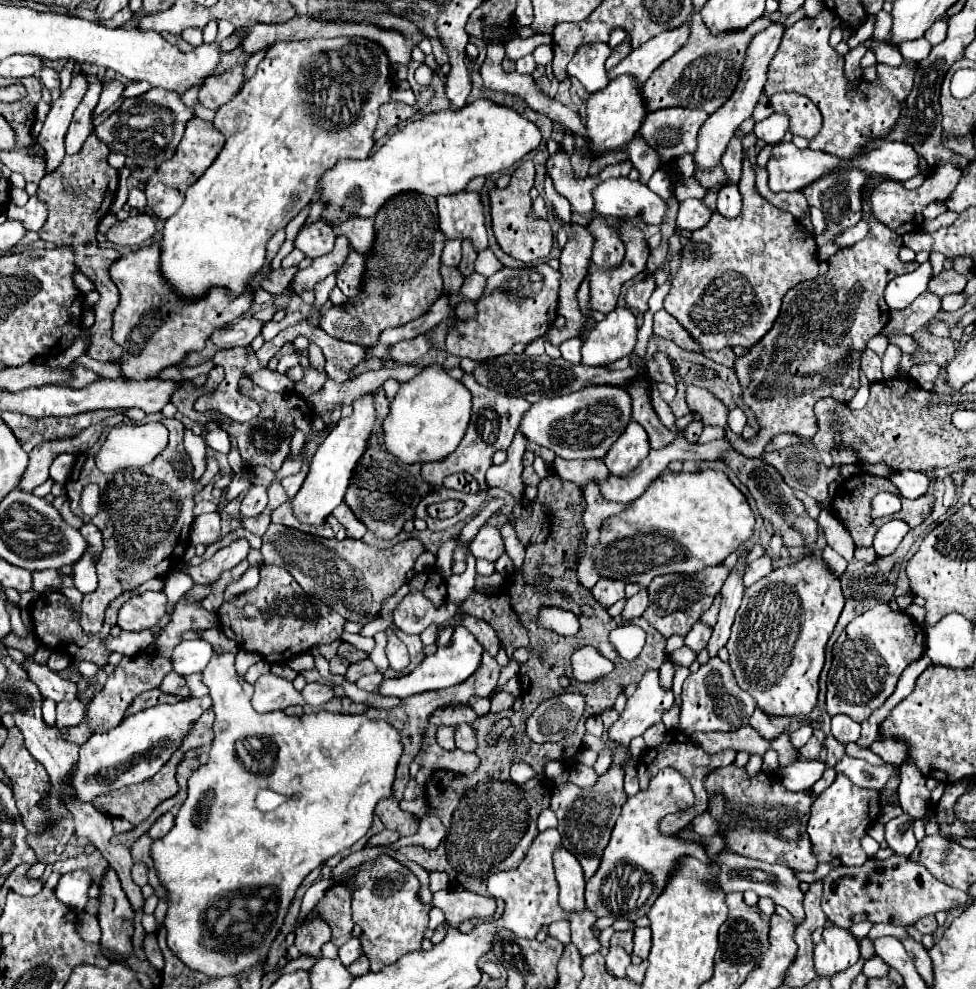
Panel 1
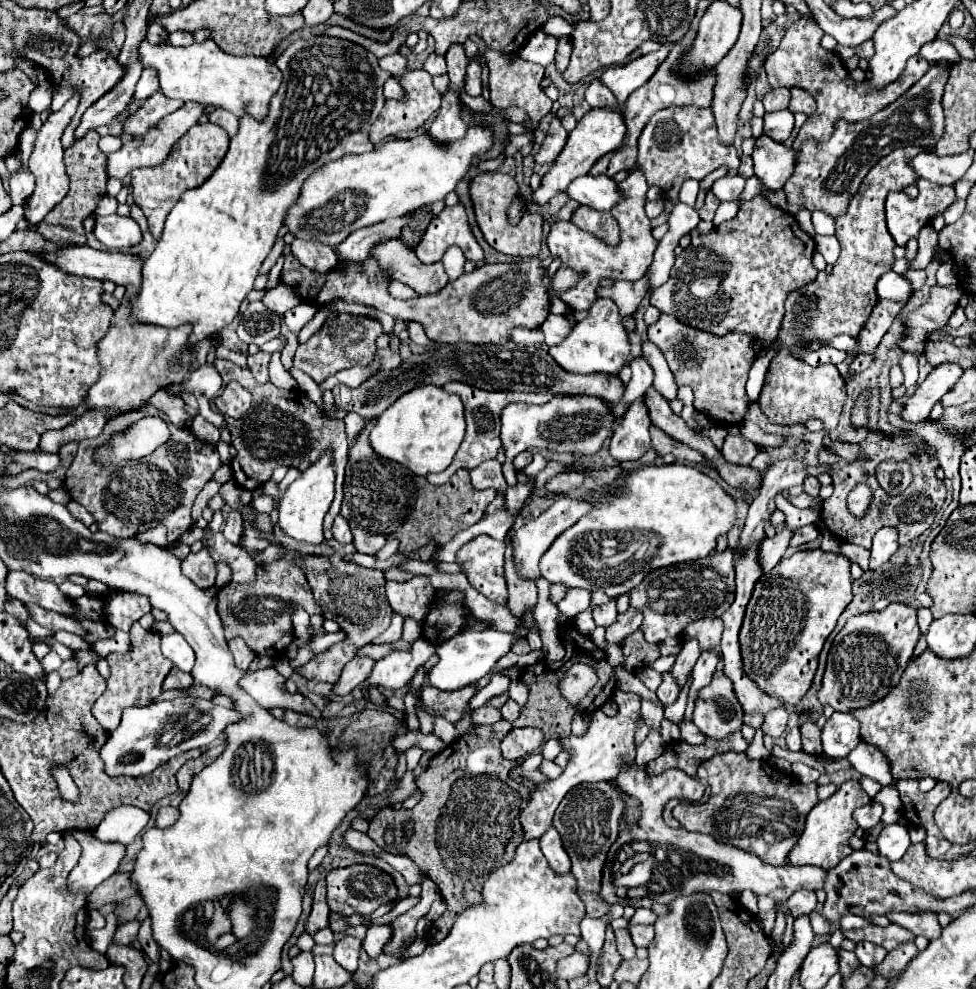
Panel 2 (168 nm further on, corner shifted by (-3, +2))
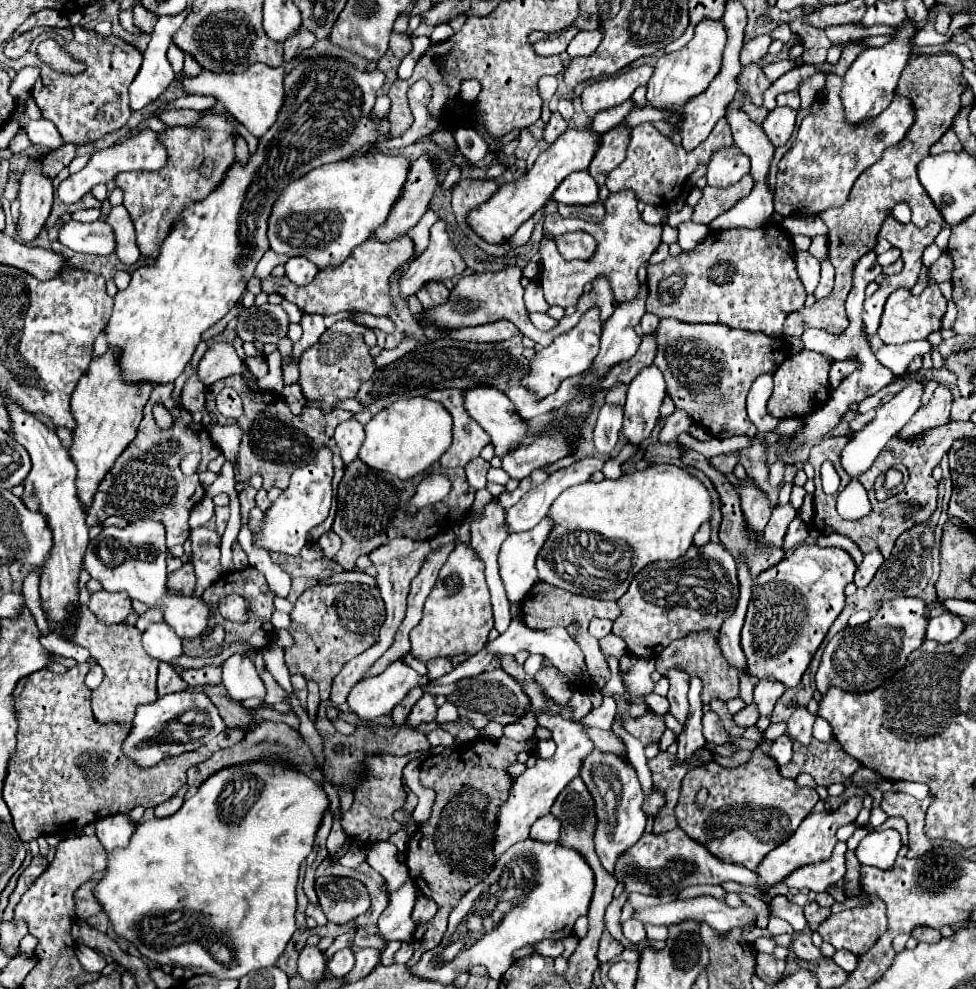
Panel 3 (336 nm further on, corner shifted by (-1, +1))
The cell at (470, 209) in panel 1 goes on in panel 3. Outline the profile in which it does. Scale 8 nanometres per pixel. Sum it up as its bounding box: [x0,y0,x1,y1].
[399,220,465,298]

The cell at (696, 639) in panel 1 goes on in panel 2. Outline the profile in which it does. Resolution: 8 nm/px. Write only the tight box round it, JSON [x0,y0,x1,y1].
[671,639,701,687]

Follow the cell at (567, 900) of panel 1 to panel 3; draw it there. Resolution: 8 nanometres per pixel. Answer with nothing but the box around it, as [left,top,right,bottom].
[531,814,561,840]

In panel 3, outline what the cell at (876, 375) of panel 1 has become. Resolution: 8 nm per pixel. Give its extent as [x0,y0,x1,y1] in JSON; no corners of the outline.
[927,252,953,282]

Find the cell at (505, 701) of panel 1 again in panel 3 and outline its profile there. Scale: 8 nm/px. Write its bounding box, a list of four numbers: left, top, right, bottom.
[505,712,537,742]

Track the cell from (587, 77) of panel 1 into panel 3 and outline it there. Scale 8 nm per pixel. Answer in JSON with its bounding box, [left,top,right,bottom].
[591,100,635,132]

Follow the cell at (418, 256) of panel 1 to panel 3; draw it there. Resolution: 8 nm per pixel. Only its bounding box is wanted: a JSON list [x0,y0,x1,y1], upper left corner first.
[299,320,377,412]

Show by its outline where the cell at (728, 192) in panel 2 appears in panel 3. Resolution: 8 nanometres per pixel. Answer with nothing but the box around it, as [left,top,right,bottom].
[707,144,749,188]

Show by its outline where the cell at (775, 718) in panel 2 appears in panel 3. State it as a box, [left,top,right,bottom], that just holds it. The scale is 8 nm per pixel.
[755,678,785,716]

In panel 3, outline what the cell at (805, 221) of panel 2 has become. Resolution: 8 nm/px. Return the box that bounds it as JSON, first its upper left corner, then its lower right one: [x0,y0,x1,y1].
[809,236,829,260]

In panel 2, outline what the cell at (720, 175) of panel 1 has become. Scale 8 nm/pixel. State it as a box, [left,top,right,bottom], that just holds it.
[635,105,739,197]

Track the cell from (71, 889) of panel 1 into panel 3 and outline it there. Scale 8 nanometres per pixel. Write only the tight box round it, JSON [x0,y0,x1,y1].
[95,814,137,852]

